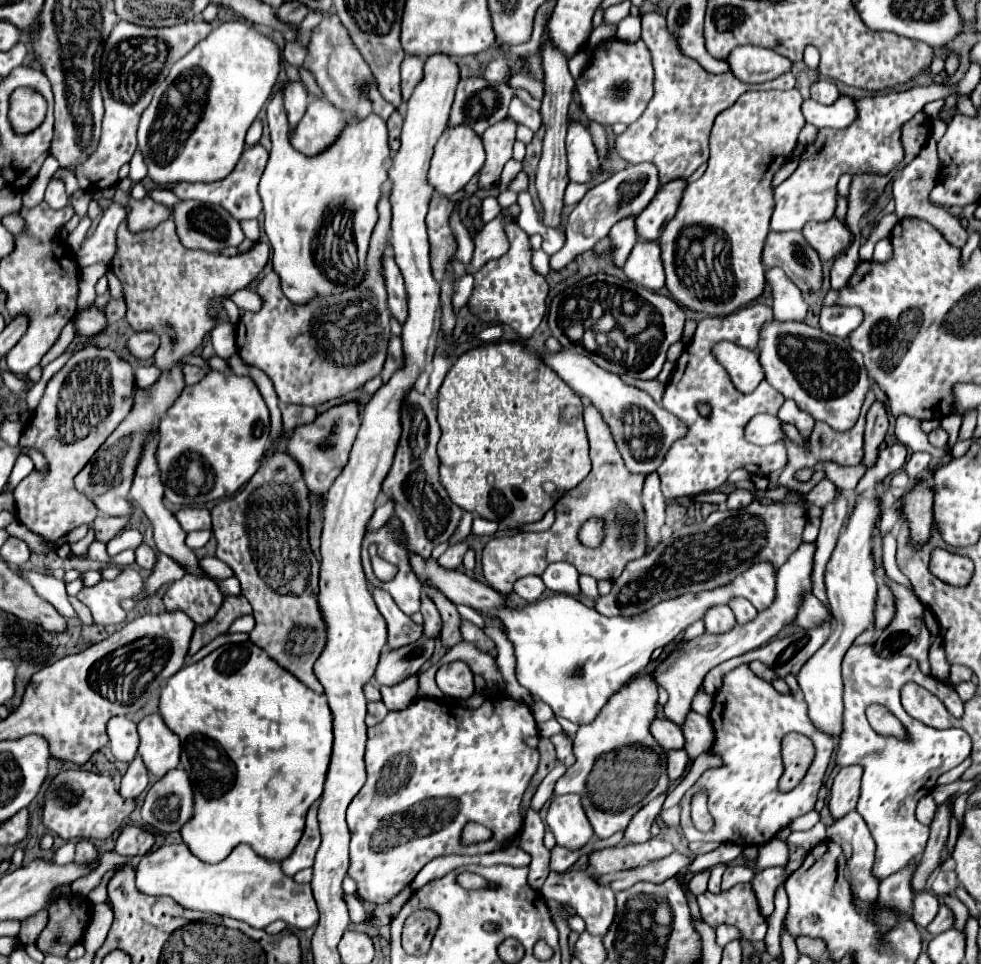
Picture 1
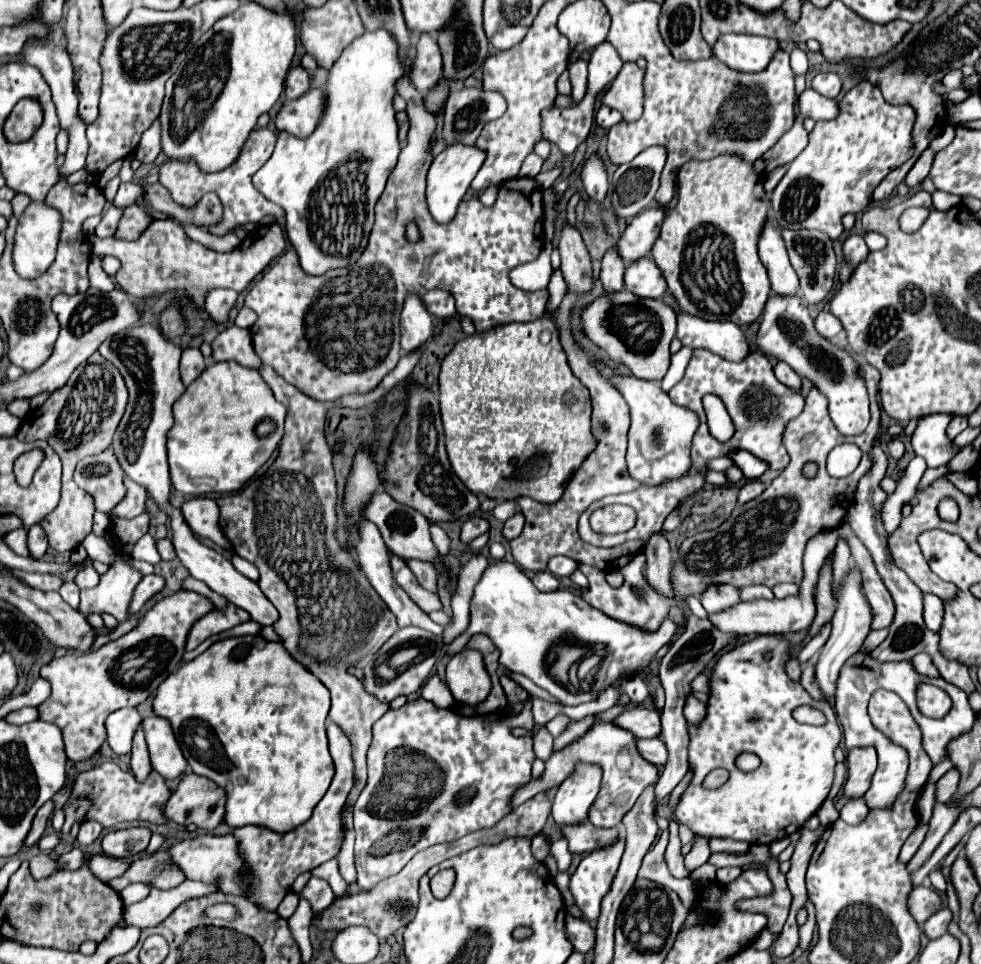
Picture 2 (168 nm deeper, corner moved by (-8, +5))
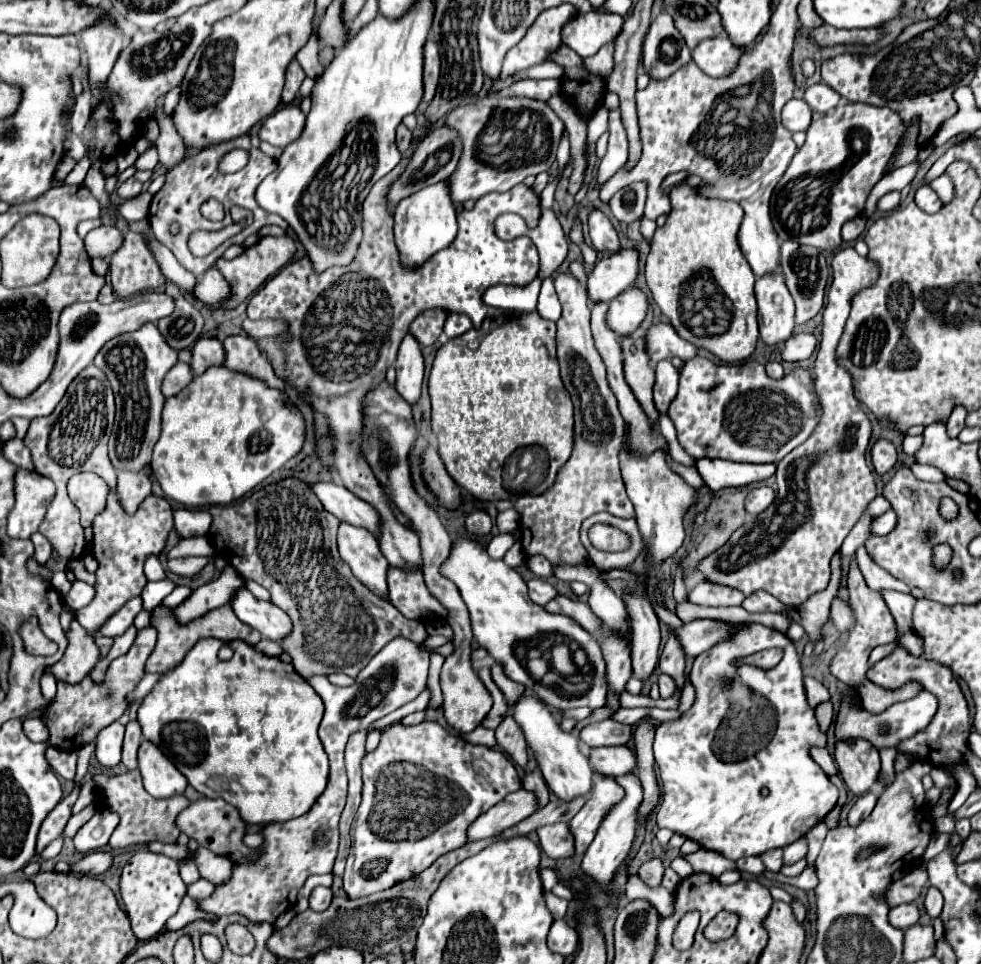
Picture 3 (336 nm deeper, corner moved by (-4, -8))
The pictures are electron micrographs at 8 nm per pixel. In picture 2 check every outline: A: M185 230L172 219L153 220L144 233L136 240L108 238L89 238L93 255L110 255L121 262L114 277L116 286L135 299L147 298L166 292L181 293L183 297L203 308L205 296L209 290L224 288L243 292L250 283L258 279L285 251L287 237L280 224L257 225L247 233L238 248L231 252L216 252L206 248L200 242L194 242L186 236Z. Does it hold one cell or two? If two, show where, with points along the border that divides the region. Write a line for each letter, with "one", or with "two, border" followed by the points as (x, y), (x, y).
A: one

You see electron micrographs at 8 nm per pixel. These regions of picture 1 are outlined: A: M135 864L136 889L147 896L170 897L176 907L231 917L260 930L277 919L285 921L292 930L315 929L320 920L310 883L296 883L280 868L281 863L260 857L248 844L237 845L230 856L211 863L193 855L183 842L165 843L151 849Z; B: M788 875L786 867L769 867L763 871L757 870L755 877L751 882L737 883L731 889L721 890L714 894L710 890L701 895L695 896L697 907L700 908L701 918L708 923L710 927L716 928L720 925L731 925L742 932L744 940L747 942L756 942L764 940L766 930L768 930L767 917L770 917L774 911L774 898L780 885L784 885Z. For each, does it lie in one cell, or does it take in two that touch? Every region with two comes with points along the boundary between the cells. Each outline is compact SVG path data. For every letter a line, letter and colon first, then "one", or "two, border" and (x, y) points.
A: one
B: two, border (751, 881), (756, 904), (765, 918)

